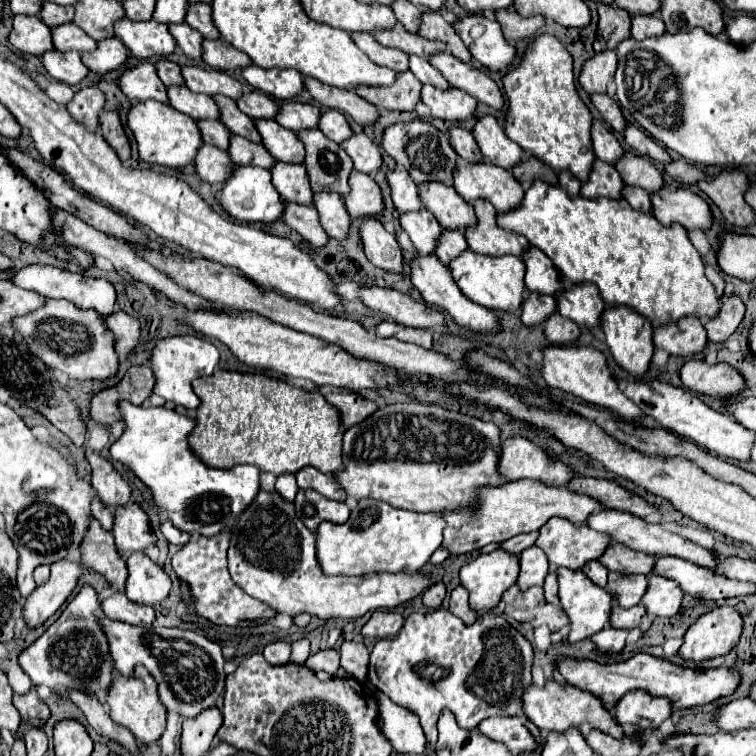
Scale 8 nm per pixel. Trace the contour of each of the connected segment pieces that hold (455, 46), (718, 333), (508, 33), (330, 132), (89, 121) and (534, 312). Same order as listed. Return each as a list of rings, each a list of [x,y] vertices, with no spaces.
[[[424,12],[422,14],[422,24],[418,28],[418,34],[424,38],[432,38],[432,40],[444,40],[448,46],[448,52],[452,52],[462,62],[472,62],[468,48],[458,38],[452,24],[446,22],[438,12]]]
[[[722,294],[720,312],[704,324],[710,342],[724,342],[742,322],[744,304],[736,294]]]
[[[514,8],[496,10],[494,16],[500,22],[502,34],[508,42],[518,42],[518,40],[524,40],[524,38],[532,38],[544,26],[544,16],[522,18]]]
[[[326,110],[326,112],[322,112],[318,128],[324,132],[324,136],[328,136],[330,140],[334,140],[338,144],[344,142],[352,134],[346,116],[342,112],[338,112],[338,110]]]
[[[82,88],[74,94],[74,98],[68,102],[68,112],[84,124],[88,130],[96,130],[100,126],[98,114],[104,106],[104,94],[98,88]]]
[[[530,292],[524,300],[522,300],[522,316],[520,320],[526,326],[536,326],[542,324],[552,312],[556,312],[556,300],[548,294],[536,294]]]

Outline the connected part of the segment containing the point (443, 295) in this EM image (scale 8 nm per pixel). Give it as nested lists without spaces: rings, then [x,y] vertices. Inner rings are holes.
[[[428,254],[428,256],[416,256],[412,262],[410,262],[410,280],[412,284],[418,288],[418,292],[422,294],[424,302],[426,304],[432,304],[432,306],[438,306],[442,310],[446,310],[462,328],[468,328],[468,330],[476,330],[476,332],[496,332],[500,326],[498,326],[498,318],[492,310],[480,306],[480,304],[474,304],[472,300],[468,300],[460,288],[456,286],[456,282],[452,280],[452,274],[448,270],[448,266],[444,266],[436,254]]]

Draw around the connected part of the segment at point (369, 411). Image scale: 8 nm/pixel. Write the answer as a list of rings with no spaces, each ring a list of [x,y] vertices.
[[[340,390],[340,392],[328,392],[326,400],[334,404],[342,412],[342,426],[352,428],[354,424],[360,424],[368,416],[372,416],[378,410],[378,404],[374,400],[364,398],[362,394]]]

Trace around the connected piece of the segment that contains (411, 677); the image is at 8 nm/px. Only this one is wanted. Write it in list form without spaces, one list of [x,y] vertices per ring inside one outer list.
[[[438,608],[428,614],[410,614],[398,636],[376,642],[370,656],[368,678],[394,704],[414,712],[420,720],[428,744],[434,744],[436,722],[444,708],[452,710],[452,714],[456,714],[458,724],[468,730],[474,730],[480,720],[490,716],[516,716],[522,708],[522,692],[532,684],[532,660],[532,644],[516,628],[512,628],[504,616],[498,616],[488,610],[478,616],[472,626],[466,626],[448,608]]]

